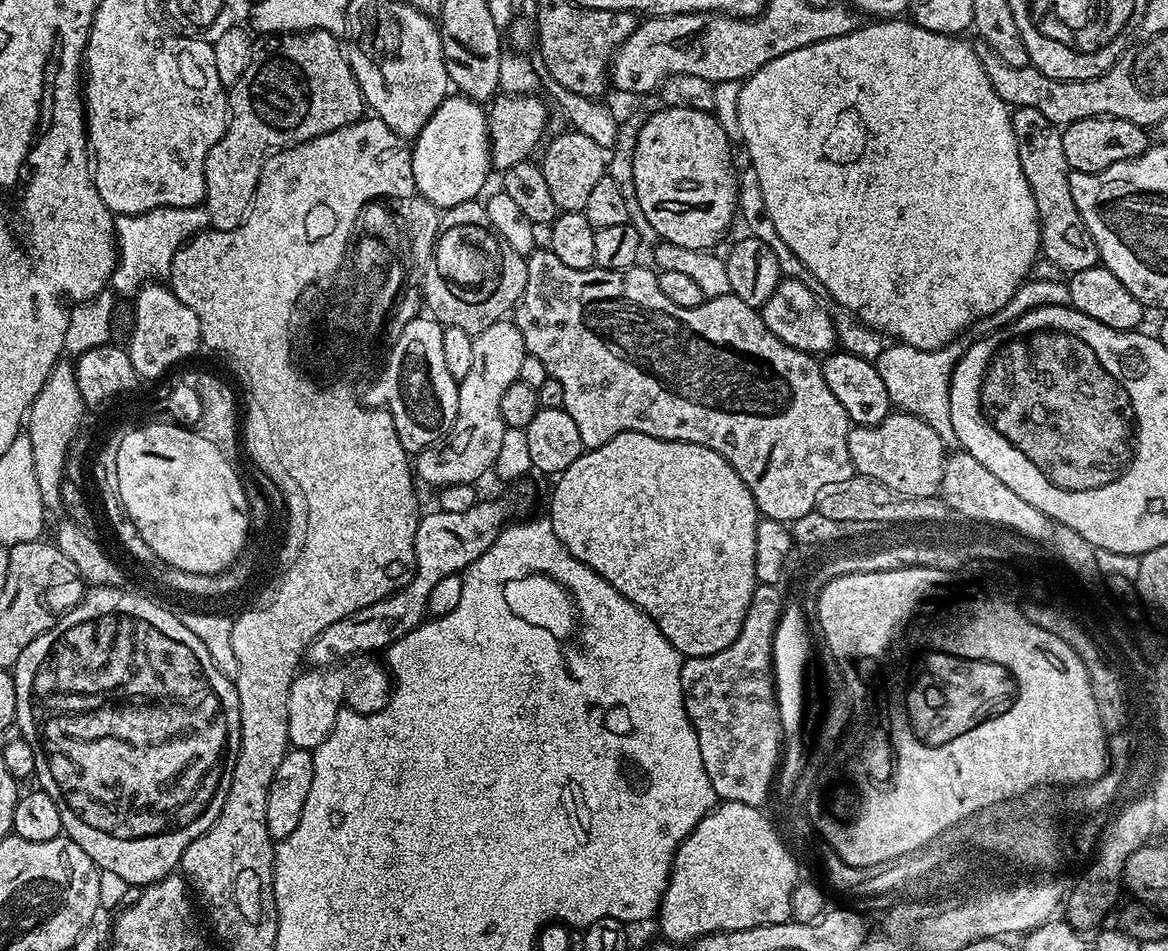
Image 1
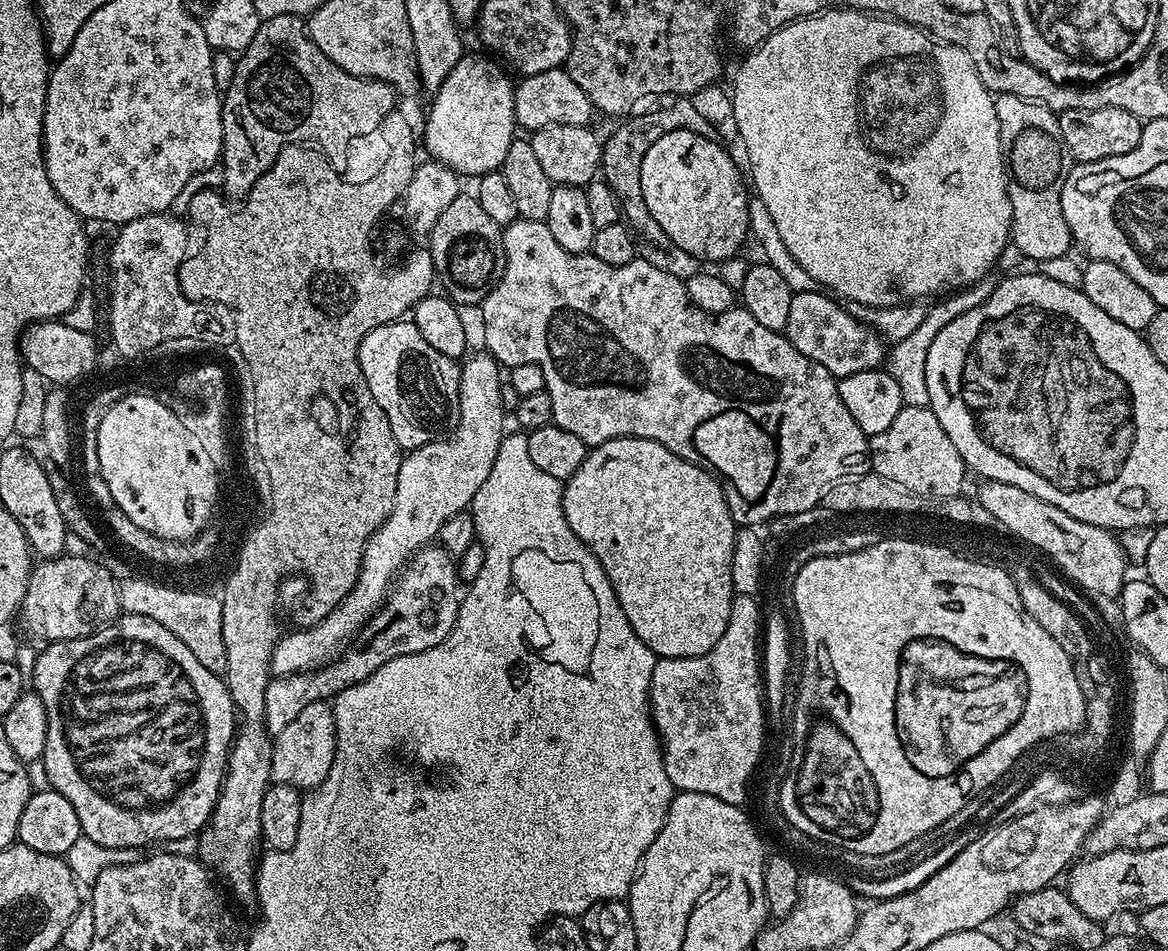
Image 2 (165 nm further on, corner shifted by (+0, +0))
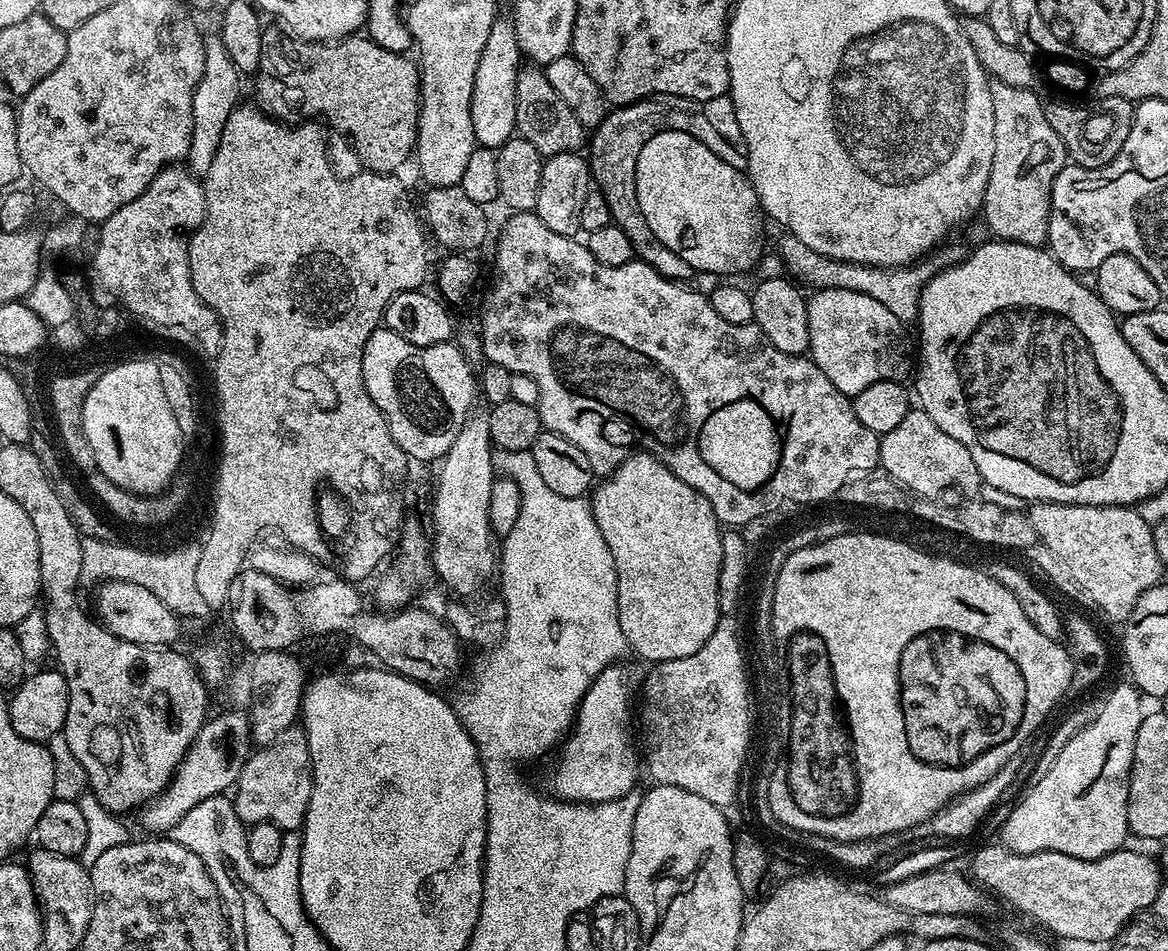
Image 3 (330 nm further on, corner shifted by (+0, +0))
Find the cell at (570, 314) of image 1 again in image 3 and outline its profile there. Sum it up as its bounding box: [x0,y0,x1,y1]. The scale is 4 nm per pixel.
[478,211,880,526]

